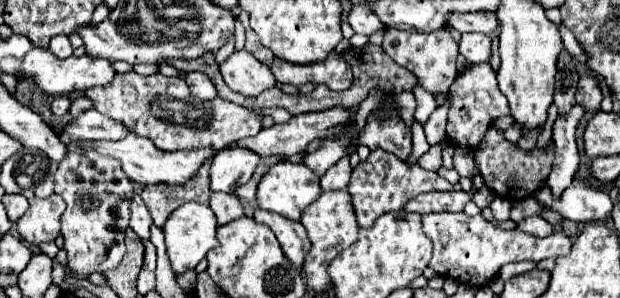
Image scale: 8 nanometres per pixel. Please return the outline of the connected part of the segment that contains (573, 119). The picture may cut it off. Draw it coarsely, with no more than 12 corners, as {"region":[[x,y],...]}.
{"region":[[573,105],[553,123],[555,159],[547,179],[555,199],[579,167],[575,143],[585,111]]}

